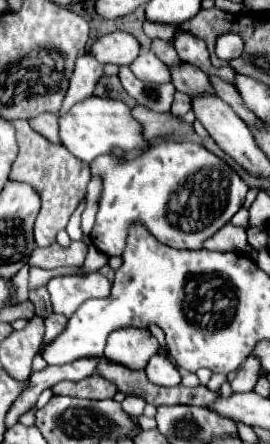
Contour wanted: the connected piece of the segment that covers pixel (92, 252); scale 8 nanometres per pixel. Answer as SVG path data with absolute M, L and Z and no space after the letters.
M93 244L88 248L88 253L85 258L85 262L81 269L85 273L93 273L99 271L103 266L108 264L109 257L105 256L101 251L99 251Z

